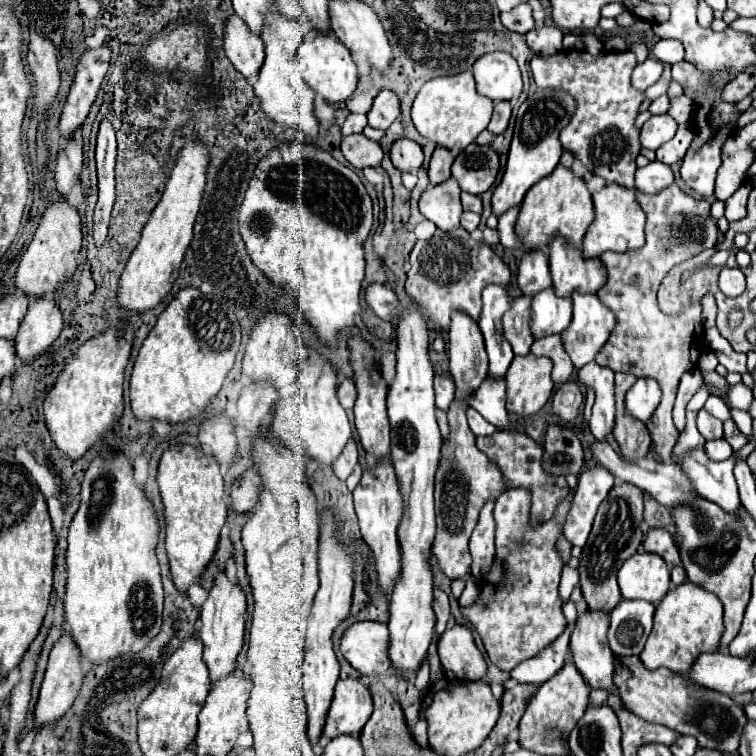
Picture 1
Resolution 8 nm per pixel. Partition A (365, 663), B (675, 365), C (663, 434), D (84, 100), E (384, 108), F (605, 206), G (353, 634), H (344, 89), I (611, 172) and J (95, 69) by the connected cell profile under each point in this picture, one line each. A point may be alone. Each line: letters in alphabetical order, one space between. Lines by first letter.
A G
B C
D J
E
F
H
I

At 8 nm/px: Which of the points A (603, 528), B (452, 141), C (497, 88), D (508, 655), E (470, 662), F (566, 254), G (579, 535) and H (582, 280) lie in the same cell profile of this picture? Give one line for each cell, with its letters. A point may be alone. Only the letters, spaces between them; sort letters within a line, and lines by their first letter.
A
B
C
D
E
F H
G

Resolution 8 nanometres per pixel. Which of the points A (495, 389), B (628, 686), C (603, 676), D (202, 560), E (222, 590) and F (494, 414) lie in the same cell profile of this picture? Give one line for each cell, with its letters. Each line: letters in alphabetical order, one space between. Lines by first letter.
A F
B
C
D
E

